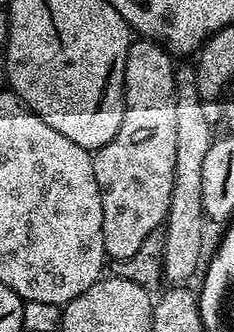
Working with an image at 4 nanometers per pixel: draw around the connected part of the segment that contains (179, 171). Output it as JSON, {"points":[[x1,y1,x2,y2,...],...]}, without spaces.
{"points":[[183,60,175,67,175,107,177,117,177,151,174,165,173,196,170,197,170,212,164,230,166,232,164,279,172,285,190,281,203,252,203,236,206,214,203,211,201,196,201,175,206,153,213,141,211,126,205,116,205,106,200,93,197,92,197,76,194,63]]}

